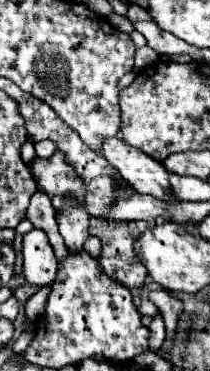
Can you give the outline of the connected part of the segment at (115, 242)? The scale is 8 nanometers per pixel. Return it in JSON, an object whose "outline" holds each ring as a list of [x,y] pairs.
{"outline":[[[91,218],[91,234],[99,236],[101,242],[103,242],[103,250],[101,250],[101,266],[103,266],[103,272],[121,282],[123,286],[127,286],[129,290],[135,290],[135,288],[141,288],[145,278],[147,278],[147,270],[143,268],[141,260],[137,258],[137,254],[133,252],[133,244],[137,242],[137,238],[151,226],[151,222],[147,220],[133,220],[133,222],[121,222],[121,224],[113,224],[113,222],[107,222],[103,218]]]}

